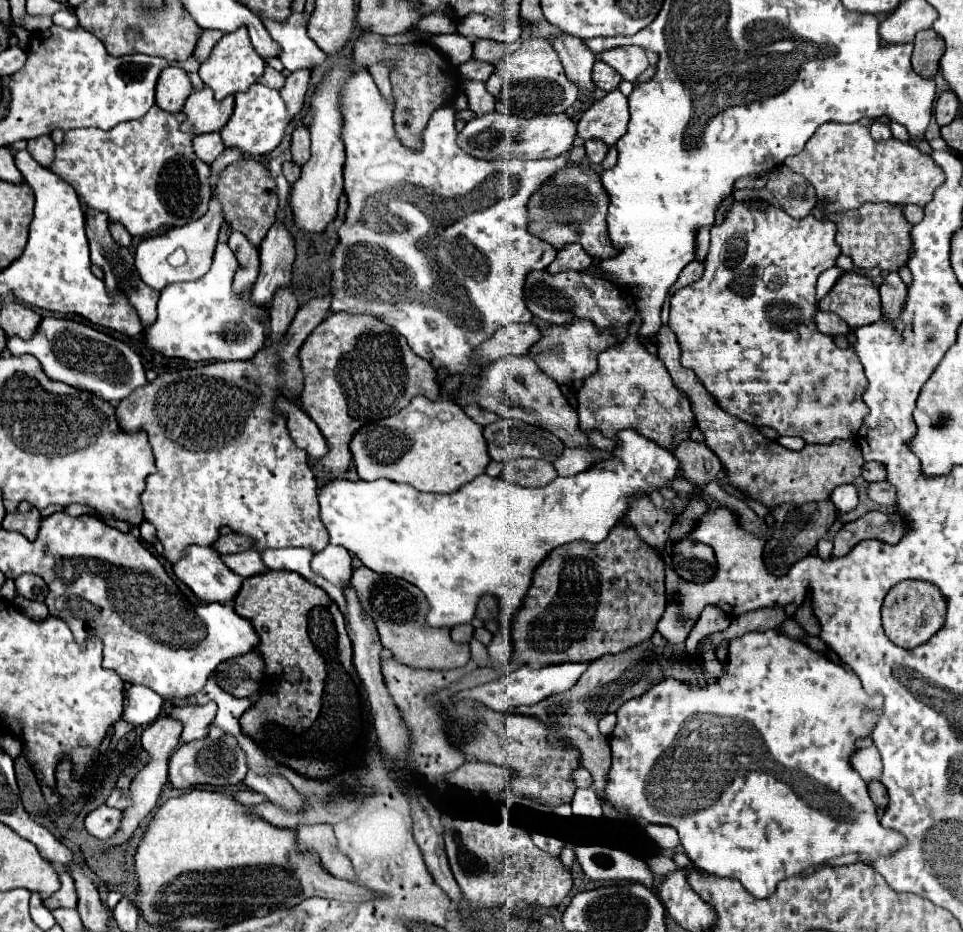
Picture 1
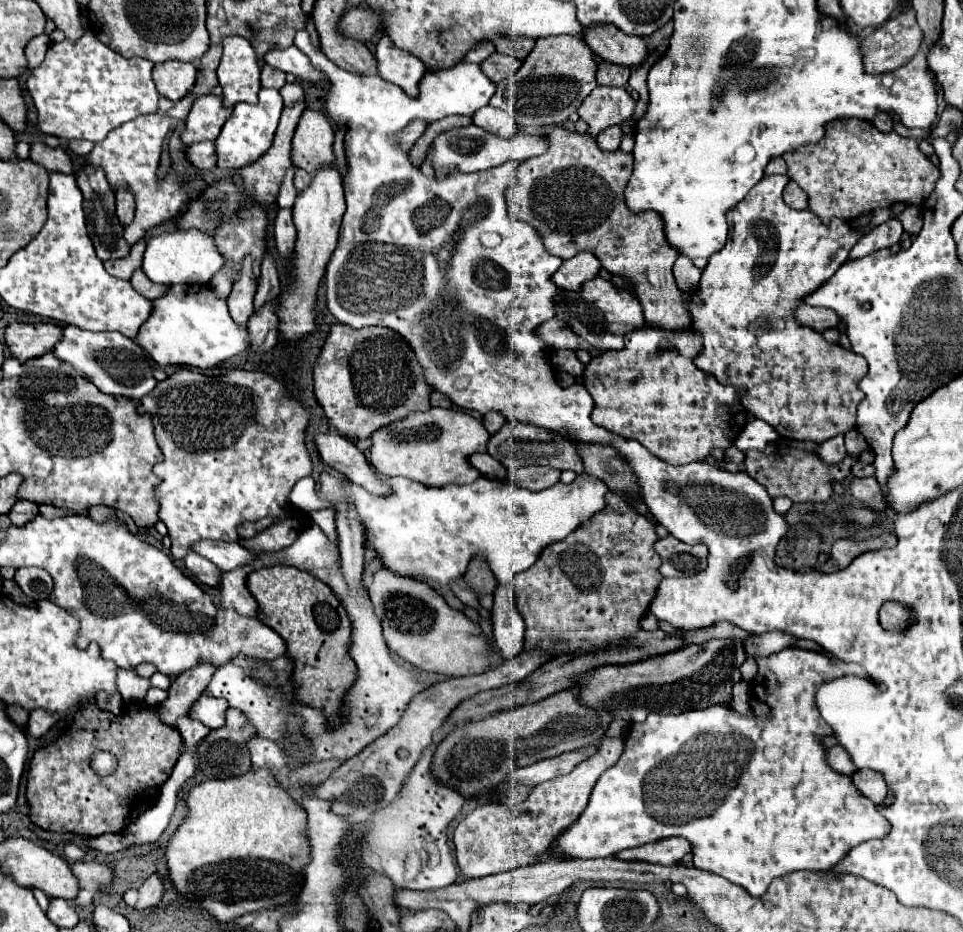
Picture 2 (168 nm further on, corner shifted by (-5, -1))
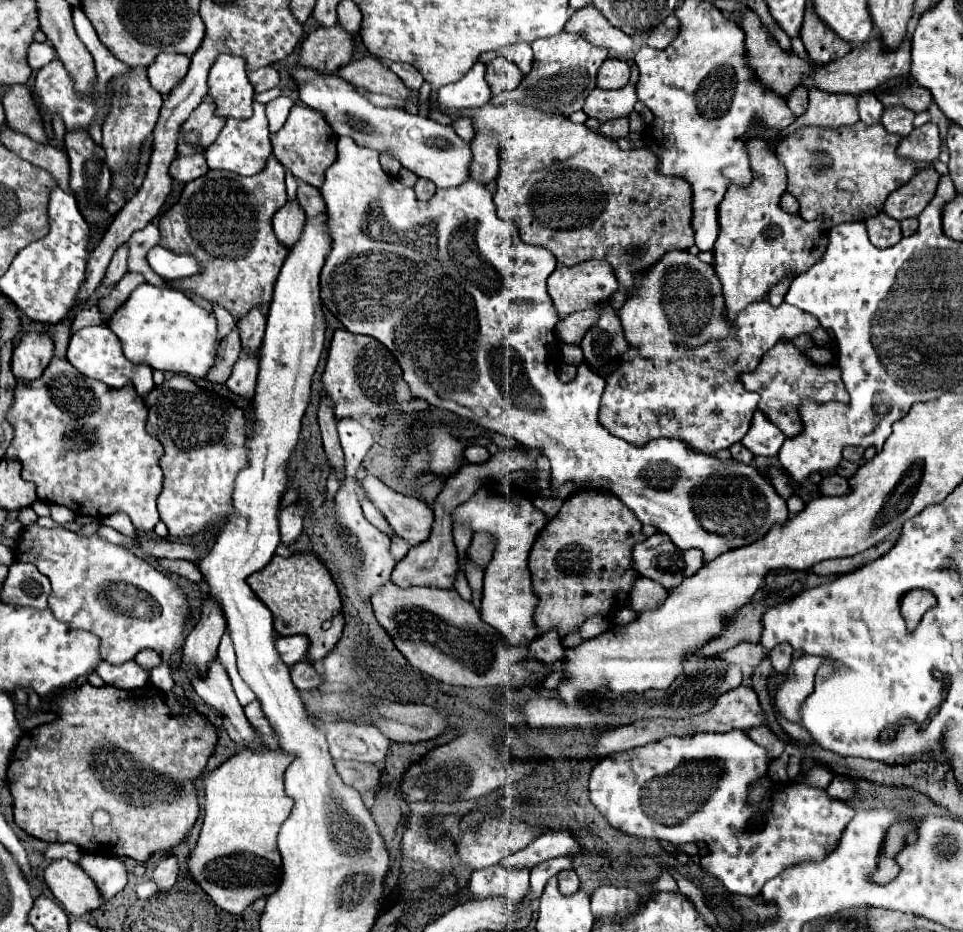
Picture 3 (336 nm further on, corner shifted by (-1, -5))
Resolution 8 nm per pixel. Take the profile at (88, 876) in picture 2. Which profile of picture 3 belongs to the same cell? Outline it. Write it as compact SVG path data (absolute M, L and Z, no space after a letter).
M85 853L79 865L97 883L97 889L105 901L117 895L127 883L125 863L117 861L115 857L99 857L99 855Z

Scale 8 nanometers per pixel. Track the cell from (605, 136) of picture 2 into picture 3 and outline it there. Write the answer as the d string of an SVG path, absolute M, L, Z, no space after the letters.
M625 117L625 119L613 119L611 123L601 123L597 131L607 139L617 141L617 139L629 135L629 119Z

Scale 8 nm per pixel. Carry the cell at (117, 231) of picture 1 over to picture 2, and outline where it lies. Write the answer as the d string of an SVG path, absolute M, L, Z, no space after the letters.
M121 187L121 191L117 193L117 217L121 221L121 225L129 225L133 221L133 213L135 213L135 199L131 191L125 191L125 187Z

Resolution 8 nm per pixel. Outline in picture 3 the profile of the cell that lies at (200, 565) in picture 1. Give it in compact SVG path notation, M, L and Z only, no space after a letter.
M161 559L161 565L165 569L169 569L171 573L177 573L177 575L181 575L181 577L193 581L193 583L201 583L203 581L197 565L191 563L191 561L185 561L185 559L175 559L175 561L173 559Z

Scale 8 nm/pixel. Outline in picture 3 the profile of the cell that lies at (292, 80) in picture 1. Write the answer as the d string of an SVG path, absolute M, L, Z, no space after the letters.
M269 155L265 169L253 177L241 177L225 171L207 171L203 177L187 183L179 201L159 221L159 231L161 231L159 245L169 247L171 251L193 251L193 255L197 255L197 259L205 263L205 271L189 279L171 281L171 285L181 291L193 291L211 303L219 303L235 319L245 317L247 311L255 305L259 305L263 313L267 313L275 279L285 261L285 255L289 253L285 247L281 247L281 243L275 241L271 227L273 215L287 203L283 175L285 175L285 167L277 161L275 155Z

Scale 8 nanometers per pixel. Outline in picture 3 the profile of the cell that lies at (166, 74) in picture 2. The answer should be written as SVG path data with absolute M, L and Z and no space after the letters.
M161 53L157 55L155 63L149 67L149 81L153 89L157 89L163 97L171 93L173 87L181 83L185 73L189 71L191 59L187 55L169 55Z

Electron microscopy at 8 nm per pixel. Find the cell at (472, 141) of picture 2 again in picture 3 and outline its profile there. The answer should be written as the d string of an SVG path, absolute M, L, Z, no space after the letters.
M289 65L289 75L297 81L299 97L311 109L325 115L327 123L337 135L353 137L363 147L377 151L389 151L401 165L413 171L417 177L431 179L437 187L457 187L469 179L469 165L473 153L467 141L463 141L451 125L441 125L429 117L409 115L403 109L381 109L369 103L359 91L337 75L323 75L311 67Z

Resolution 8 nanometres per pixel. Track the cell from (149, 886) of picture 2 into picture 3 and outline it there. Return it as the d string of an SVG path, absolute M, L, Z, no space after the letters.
M171 855L171 857L167 857L165 861L161 861L155 867L155 871L151 873L151 881L157 885L159 891L165 891L165 889L169 889L177 881L177 873L179 873L177 859Z

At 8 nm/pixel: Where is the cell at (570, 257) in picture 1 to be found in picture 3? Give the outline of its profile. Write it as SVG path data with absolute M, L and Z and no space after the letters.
M583 261L583 263L577 263L573 267L559 265L547 279L549 295L555 303L555 309L557 309L561 319L563 319L563 315L569 315L573 311L593 307L599 299L611 297L617 291L617 287L619 287L619 283L613 275L613 269L609 267L609 263L603 263L603 261Z

